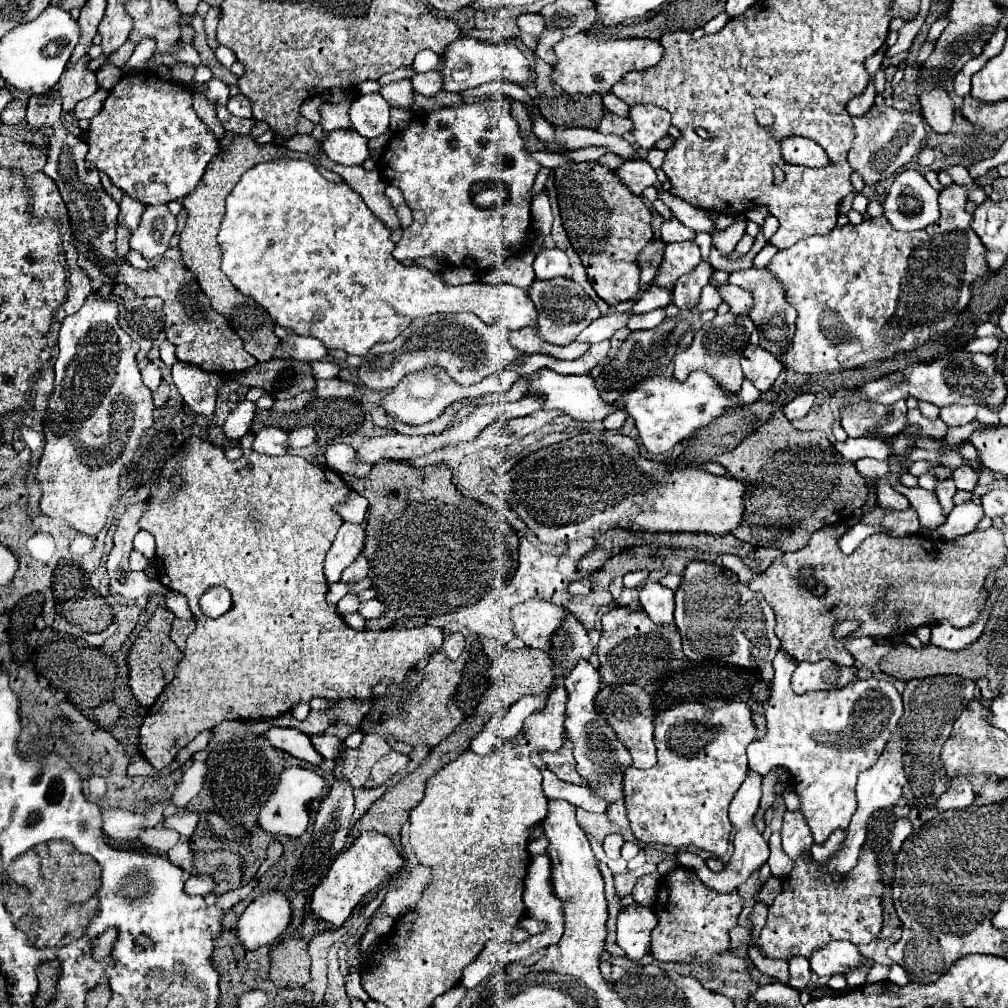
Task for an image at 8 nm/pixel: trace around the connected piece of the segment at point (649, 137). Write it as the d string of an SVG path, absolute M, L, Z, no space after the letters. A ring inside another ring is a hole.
M633 105L629 119L633 121L633 135L637 145L647 149L663 139L671 127L671 113L657 105Z

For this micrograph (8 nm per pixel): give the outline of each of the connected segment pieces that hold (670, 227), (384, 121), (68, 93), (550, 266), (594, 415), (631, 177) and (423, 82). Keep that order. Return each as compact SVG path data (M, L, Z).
M678 220L665 221L660 227L660 232L665 243L689 241L695 237L695 233Z
M359 95L349 107L351 127L367 137L373 139L389 129L389 103L379 95Z
M85 53L83 59L79 59L75 65L65 69L57 85L53 85L50 91L39 96L44 100L48 98L49 93L52 95L59 91L61 101L63 101L63 111L73 111L81 99L91 97L99 89L97 73L87 67L89 61L91 57Z
M549 249L535 257L533 269L537 279L569 277L569 257L561 249Z
M539 369L533 375L527 375L531 385L529 385L529 393L539 393L545 399L545 409L563 409L567 415L571 415L577 421L603 421L609 413L617 411L619 405L617 403L609 403L609 401L601 401L601 395L597 393L595 381L589 375L559 375L551 369Z
M635 159L635 161L625 161L621 169L615 171L621 181L637 195L641 195L647 187L653 187L657 183L657 173L655 169L643 161L643 159Z
M433 69L433 71L427 71L427 73L417 73L413 79L413 87L417 93L421 95L437 95L441 91L441 71L439 69Z

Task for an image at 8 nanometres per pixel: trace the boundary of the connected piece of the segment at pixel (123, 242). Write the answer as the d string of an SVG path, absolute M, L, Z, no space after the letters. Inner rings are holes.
M117 225L117 255L123 259L125 253L129 251L129 229L125 229L123 225Z

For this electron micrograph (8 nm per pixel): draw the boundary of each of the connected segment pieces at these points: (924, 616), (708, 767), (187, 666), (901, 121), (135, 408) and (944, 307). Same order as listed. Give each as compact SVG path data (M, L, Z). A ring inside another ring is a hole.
M823 527L815 531L809 539L809 545L795 551L795 553L783 553L773 561L771 567L767 567L761 577L749 583L751 589L761 589L765 601L775 609L777 627L775 635L781 641L781 651L789 657L799 661L821 661L831 659L839 665L853 665L853 655L845 649L847 641L857 637L891 637L891 635L905 635L921 625L935 625L941 619L947 619L953 627L967 627L979 617L977 609L977 597L985 583L985 577L993 573L1003 565L1007 557L1007 547L1003 543L1003 535L999 529L991 527L987 531L975 531L951 541L933 541L925 539L923 535L913 537L885 537L885 535L873 535L867 537L851 555L841 553L837 547L837 537L841 535L841 529L837 527ZM813 571L813 579L823 583L827 587L827 593L817 597L813 595L811 587L801 581L801 573ZM843 619L861 621L857 627L857 633L849 633L849 637L833 637L833 625Z
M697 701L675 703L669 709L663 709L655 717L655 747L657 747L657 765L651 769L623 769L623 791L627 803L627 817L631 831L639 841L661 843L673 847L695 845L717 857L727 851L731 823L727 817L729 803L733 801L737 789L749 775L749 763L745 749L755 741L757 729L753 721L753 711L741 701L731 701L719 709L709 709Z
M247 433L241 439L241 451L243 457L239 461L227 461L223 447L213 447L213 443L203 441L201 437L189 437L185 441L185 445L179 447L179 451L175 453L181 455L177 469L173 471L171 477L165 477L163 473L157 477L157 481L151 485L149 497L147 497L147 511L145 515L139 519L139 527L149 531L155 541L157 541L157 553L153 557L153 565L157 571L157 579L171 591L183 593L189 599L189 607L193 613L193 619L197 623L195 631L187 637L187 645L185 645L185 655L179 661L179 667L175 671L175 677L169 685L165 685L163 693L157 697L157 701L153 703L153 707L149 709L143 725L141 725L141 753L145 755L145 759L155 767L155 769L163 769L167 767L177 751L181 747L185 747L195 735L199 735L205 729L213 729L215 725L219 725L225 719L241 719L241 721L255 721L255 719L271 719L271 717L279 717L287 711L291 711L293 705L305 701L309 703L311 697L323 697L323 699L373 699L379 695L385 695L391 685L399 685L401 681L405 681L407 673L413 669L413 665L417 661L421 661L423 657L431 655L439 643L441 643L441 629L435 627L417 627L417 629L385 629L385 631L356 631L351 629L343 617L337 613L337 607L331 605L327 601L327 581L323 575L323 559L327 555L327 549L333 545L333 537L337 535L337 529L343 525L341 517L337 517L335 507L341 505L341 501L345 501L345 497L349 497L349 493L353 493L353 489L343 481L343 477L333 471L331 467L319 467L309 463L303 457L295 457L295 455L281 455L281 457L265 457L259 453L253 453L253 435L255 433ZM173 477L181 477L181 483L177 485L173 481ZM213 585L221 585L225 589L231 591L233 597L233 605L231 609L221 615L219 619L209 619L205 617L199 609L197 609L197 601L201 597L201 593Z
M915 103L909 111L899 111L889 105L873 105L863 117L853 117L855 139L849 151L849 165L853 171L861 173L867 185L875 185L887 179L907 165L923 147L927 139L927 129L921 115L921 105Z
M95 289L85 299L83 307L65 317L59 331L59 357L55 361L55 391L49 399L49 411L43 417L45 451L39 461L37 479L43 485L41 511L49 517L63 517L81 533L99 533L113 503L119 501L119 475L129 467L139 439L153 425L151 389L141 381L135 361L139 343L133 341L119 325L119 309L111 299L103 299Z
M951 185L947 189L941 191L939 195L939 207L941 207L941 217L939 221L927 225L925 229L913 231L913 233L901 233L895 231L889 221L885 221L885 217L877 217L877 219L869 219L863 221L859 225L843 225L843 227L835 227L829 235L813 235L809 239L797 241L793 247L789 249L779 249L775 253L775 257L771 259L771 263L767 265L769 273L781 281L781 285L785 287L785 299L791 301L791 305L797 309L797 331L793 337L793 343L789 349L783 351L781 361L787 369L793 369L795 373L805 373L805 375L815 375L815 373L837 373L843 369L855 369L861 367L869 361L881 361L885 357L891 357L895 353L903 353L903 351L913 351L917 347L921 347L927 339L931 339L933 335L943 335L947 331L953 329L953 325L957 323L957 315L967 307L969 299L971 299L971 283L977 277L989 277L993 275L993 271L987 269L985 263L985 249L981 239L977 237L977 233L971 229L971 215L965 211L965 203L967 203L967 189L959 187L959 185Z

